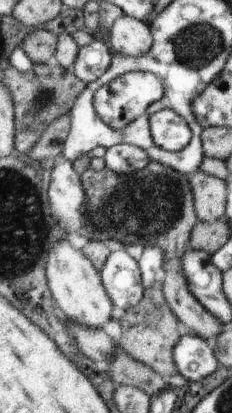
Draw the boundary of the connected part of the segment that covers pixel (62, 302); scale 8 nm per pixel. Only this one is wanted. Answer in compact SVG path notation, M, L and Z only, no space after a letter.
M66 238L51 246L45 260L44 272L53 305L59 315L64 315L67 322L99 329L103 323L109 321L111 299L102 279L99 279L100 275L97 275L98 269L80 249L73 249Z

